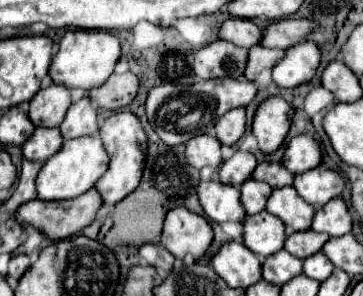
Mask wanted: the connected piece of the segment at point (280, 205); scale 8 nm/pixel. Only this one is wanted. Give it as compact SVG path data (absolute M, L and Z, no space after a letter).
M294 187L274 189L266 203L266 211L280 217L288 227L288 233L310 229L314 217L314 205L306 203Z

